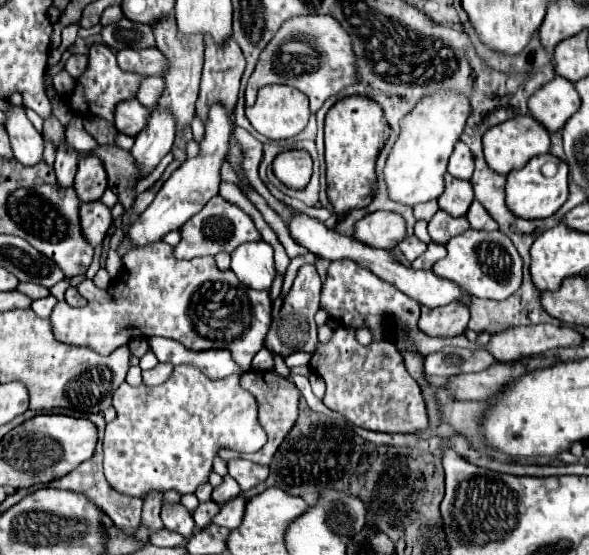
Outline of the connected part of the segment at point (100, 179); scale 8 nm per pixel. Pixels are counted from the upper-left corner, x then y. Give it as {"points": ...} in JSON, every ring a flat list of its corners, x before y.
{"points":[[97,155,81,157,75,175,75,191,81,201,97,201,107,189,107,173]]}

